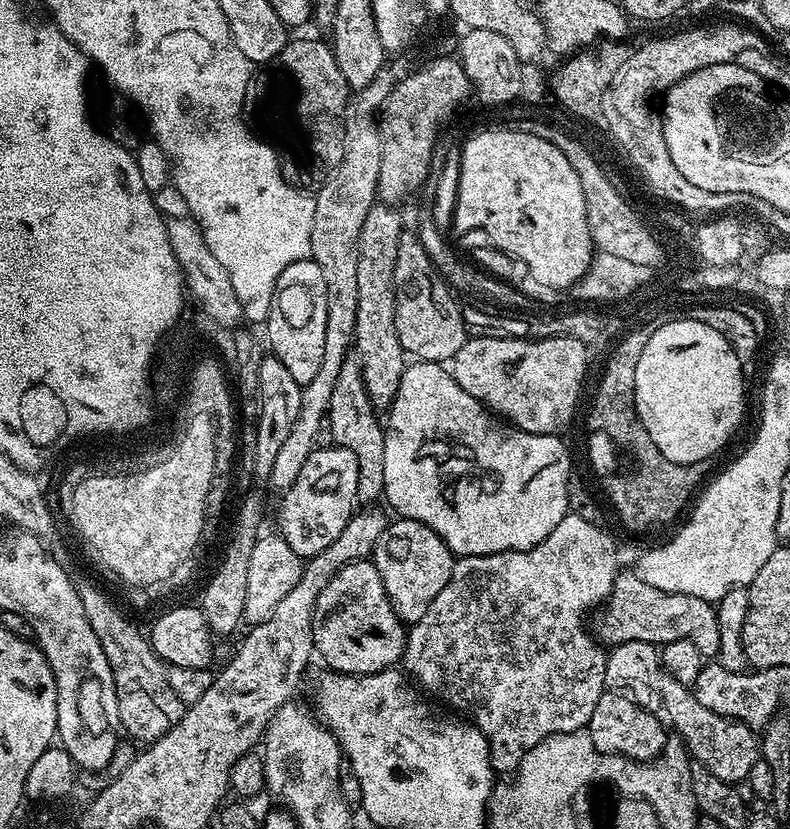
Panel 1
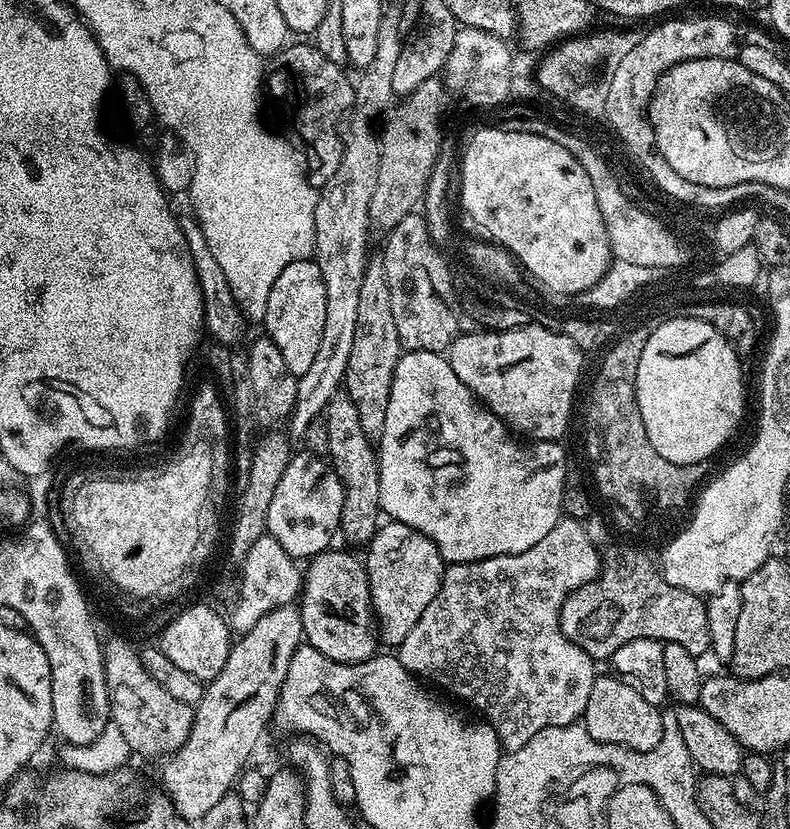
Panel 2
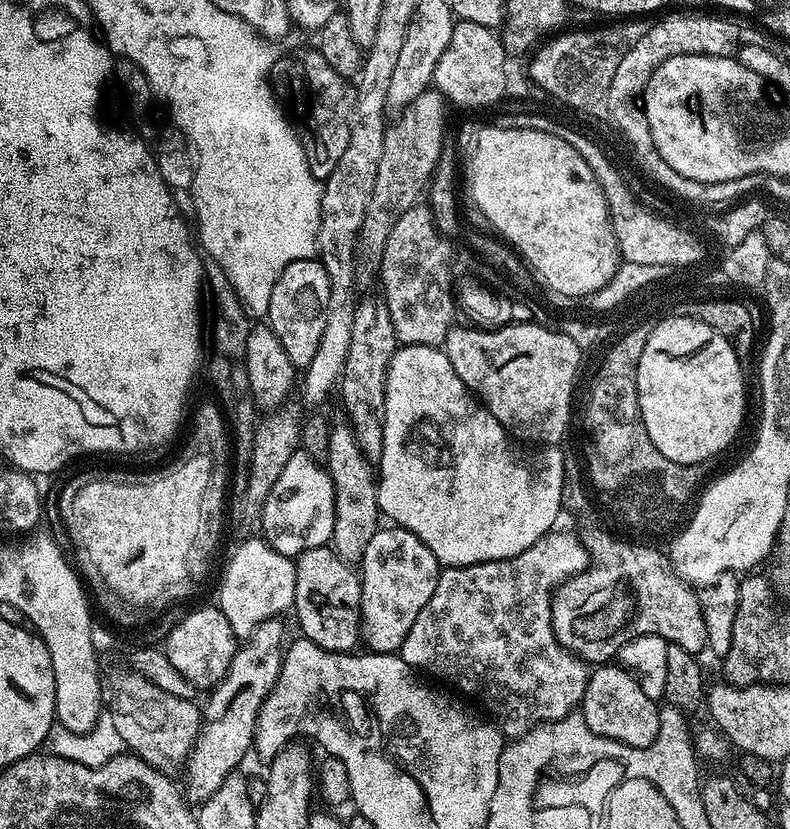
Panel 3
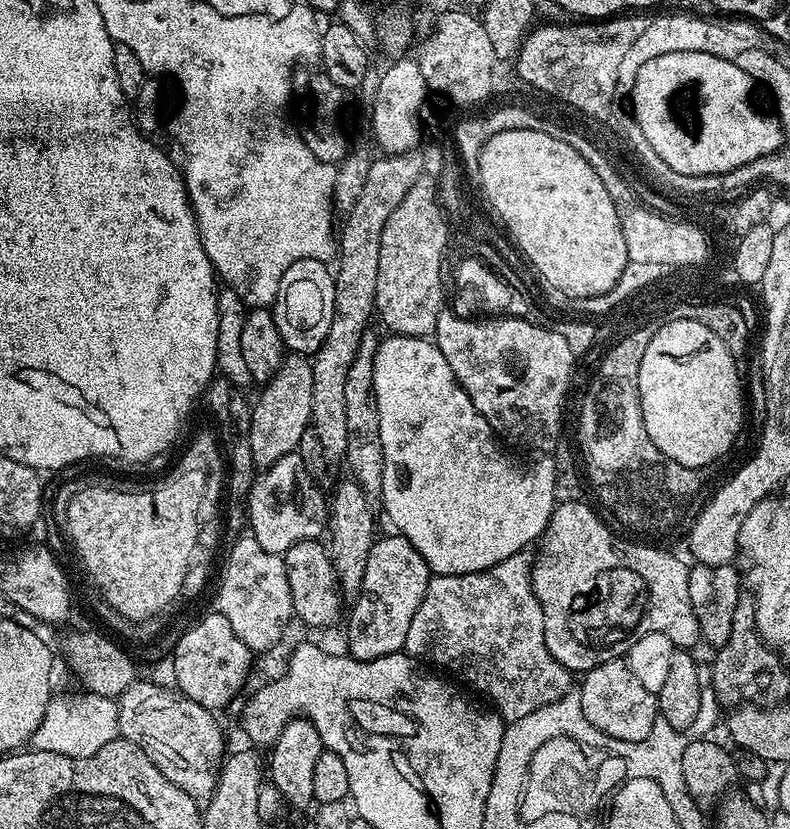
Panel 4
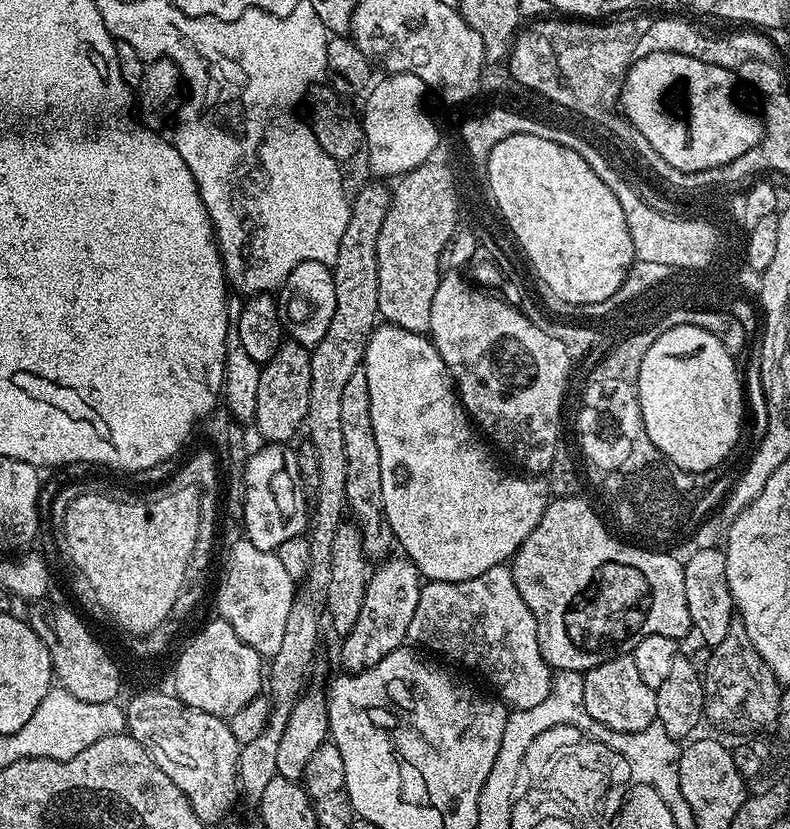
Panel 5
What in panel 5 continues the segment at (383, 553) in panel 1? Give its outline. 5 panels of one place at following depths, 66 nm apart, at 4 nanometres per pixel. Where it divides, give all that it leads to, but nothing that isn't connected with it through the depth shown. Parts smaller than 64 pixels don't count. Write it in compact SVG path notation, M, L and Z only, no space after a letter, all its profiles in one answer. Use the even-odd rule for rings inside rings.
M403 554L389 555L371 569L366 598L362 598L362 610L358 613L358 622L354 622L347 636L339 641L340 664L345 673L365 672L378 666L378 662L382 662L386 654L390 654L408 640L410 618L414 618L414 610L418 610L421 587L419 568Z

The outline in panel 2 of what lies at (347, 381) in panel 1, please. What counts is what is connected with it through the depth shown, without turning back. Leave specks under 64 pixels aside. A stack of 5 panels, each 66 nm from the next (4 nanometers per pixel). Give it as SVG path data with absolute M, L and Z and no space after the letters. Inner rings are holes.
M337 390L330 398L322 416L324 432L328 435L330 463L344 484L344 500L340 504L339 535L352 544L367 545L382 520L380 510L380 458L373 441L362 430L358 410L348 393Z

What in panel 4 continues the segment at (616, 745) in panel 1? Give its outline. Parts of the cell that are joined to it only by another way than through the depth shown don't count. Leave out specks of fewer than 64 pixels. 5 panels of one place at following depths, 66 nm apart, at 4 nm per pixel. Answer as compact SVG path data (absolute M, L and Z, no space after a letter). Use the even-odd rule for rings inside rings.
M623 659L611 660L599 664L583 673L584 680L578 685L582 714L586 714L586 722L590 726L598 726L602 734L610 738L622 738L622 742L642 742L654 730L654 722L658 719L658 700L634 674L630 674L627 663Z

